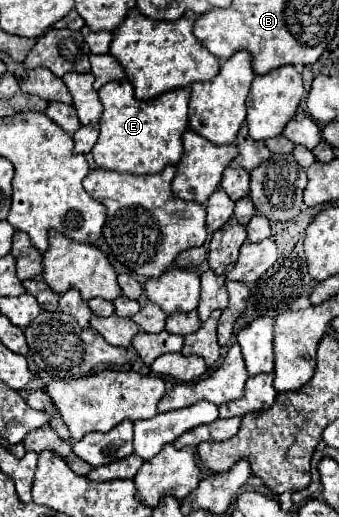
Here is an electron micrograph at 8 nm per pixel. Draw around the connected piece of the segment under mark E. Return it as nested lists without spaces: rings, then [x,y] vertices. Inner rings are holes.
[[[110,81],[98,91],[104,105],[100,137],[92,149],[98,167],[120,173],[160,173],[166,165],[176,165],[182,157],[182,135],[188,129],[188,89],[174,89],[160,97],[140,101],[134,97],[130,81]]]

